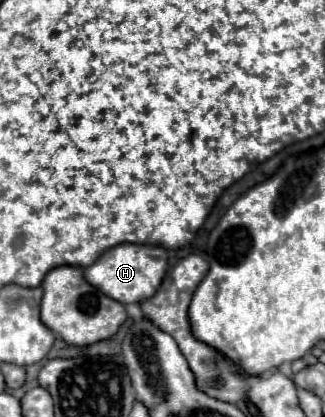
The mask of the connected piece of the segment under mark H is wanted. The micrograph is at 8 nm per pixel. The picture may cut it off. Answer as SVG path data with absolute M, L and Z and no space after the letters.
M119 244L103 252L97 262L85 268L85 280L121 304L145 302L147 298L151 298L151 294L155 294L159 282L163 282L167 266L169 266L169 250L163 246Z

